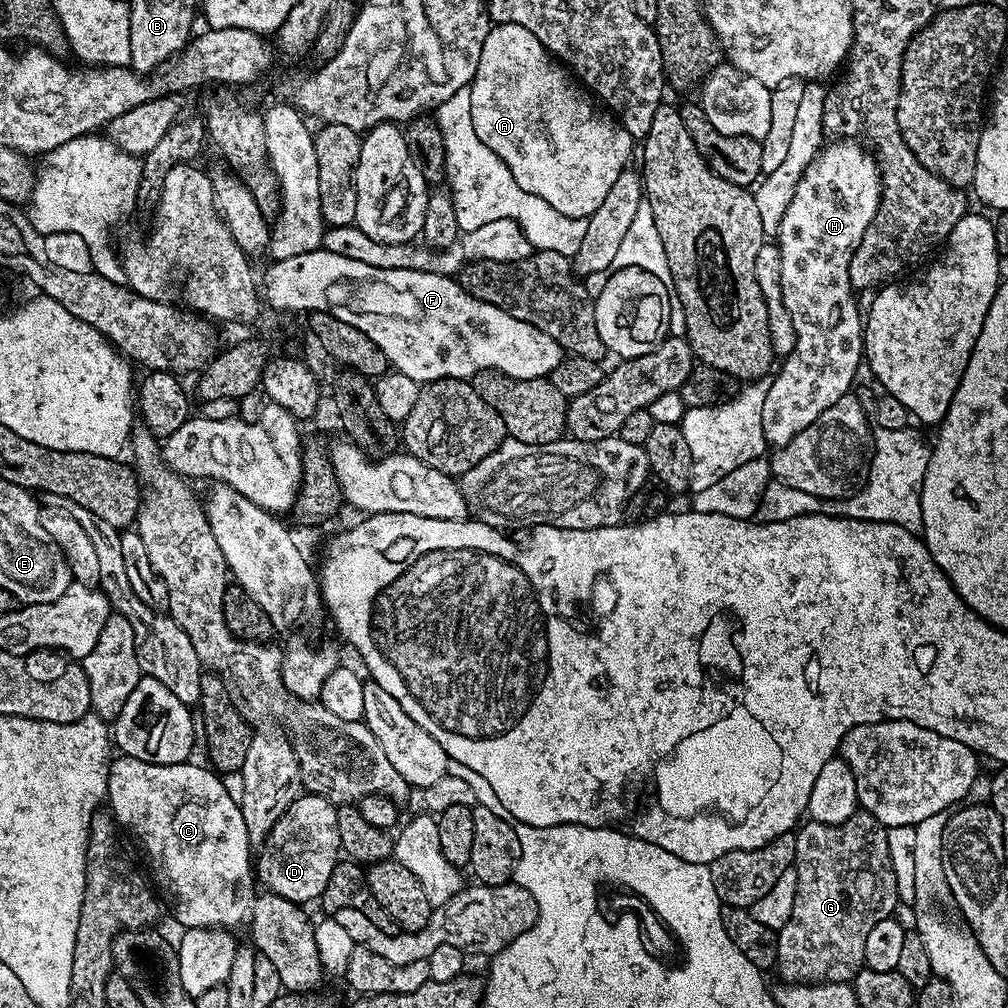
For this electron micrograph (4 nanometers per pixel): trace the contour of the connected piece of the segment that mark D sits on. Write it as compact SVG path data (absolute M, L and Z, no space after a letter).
M301 794L293 802L293 804L286 809L285 813L278 818L278 822L274 823L274 828L270 830L268 840L259 849L260 857L256 856L254 860L254 876L257 881L260 880L265 884L267 891L274 896L281 896L286 898L290 902L299 904L301 906L307 905L307 900L312 902L319 901L321 894L326 890L326 882L330 882L330 874L334 874L334 866L337 860L341 859L342 849L340 846L340 835L338 834L338 818L336 817L337 805L333 804L332 801L322 798L321 796L314 796L311 794Z

